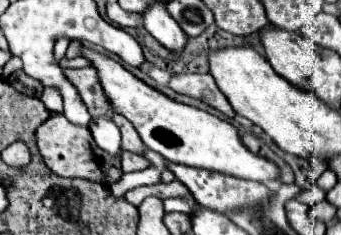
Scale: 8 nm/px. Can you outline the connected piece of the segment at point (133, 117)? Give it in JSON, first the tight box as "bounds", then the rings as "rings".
{"bounds":[83,49,281,183],"rings":[[[83,49],[83,57],[87,57],[91,61],[91,65],[97,69],[99,81],[101,81],[113,109],[117,113],[121,113],[123,117],[127,117],[135,125],[145,147],[161,153],[163,157],[167,157],[173,163],[181,163],[187,167],[209,169],[209,171],[233,175],[239,179],[251,179],[251,181],[259,181],[259,183],[279,181],[279,173],[281,173],[279,167],[271,159],[251,153],[243,145],[239,131],[233,123],[223,121],[205,109],[199,109],[199,107],[193,107],[187,103],[179,103],[179,101],[167,97],[165,93],[157,91],[155,87],[149,87],[145,81],[141,81],[131,71],[127,71],[121,63],[117,63],[109,57],[103,57],[89,49]]]}

